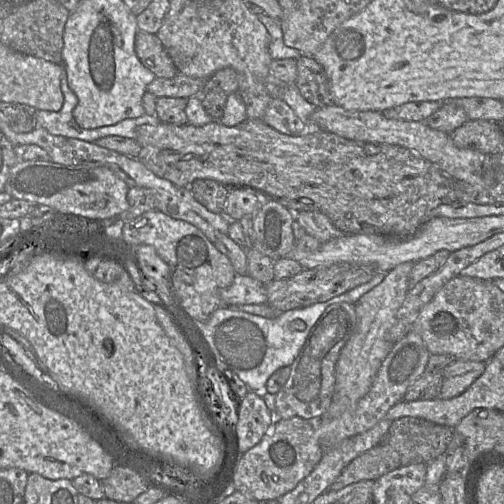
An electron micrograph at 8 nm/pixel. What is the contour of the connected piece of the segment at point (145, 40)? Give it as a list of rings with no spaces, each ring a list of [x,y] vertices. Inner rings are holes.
[[[138,30],[135,52],[140,62],[158,78],[172,78],[178,73],[156,34]]]

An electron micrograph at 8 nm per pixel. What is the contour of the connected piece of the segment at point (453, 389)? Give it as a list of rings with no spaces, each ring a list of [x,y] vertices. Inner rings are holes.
[[[454,360],[441,371],[442,386],[437,398],[451,399],[463,393],[485,370],[486,362]]]

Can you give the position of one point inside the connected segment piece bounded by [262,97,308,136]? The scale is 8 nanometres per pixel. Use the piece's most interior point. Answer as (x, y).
(279, 115)

